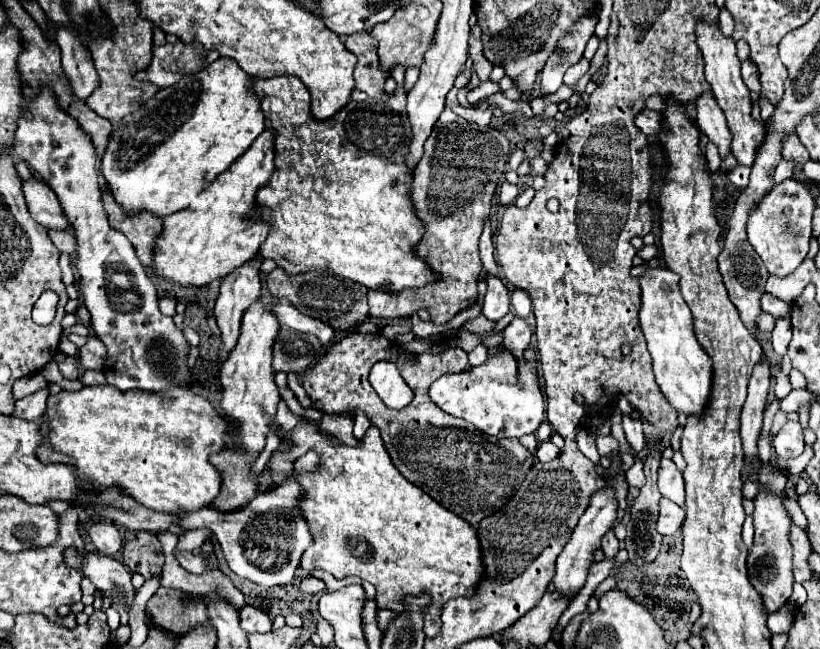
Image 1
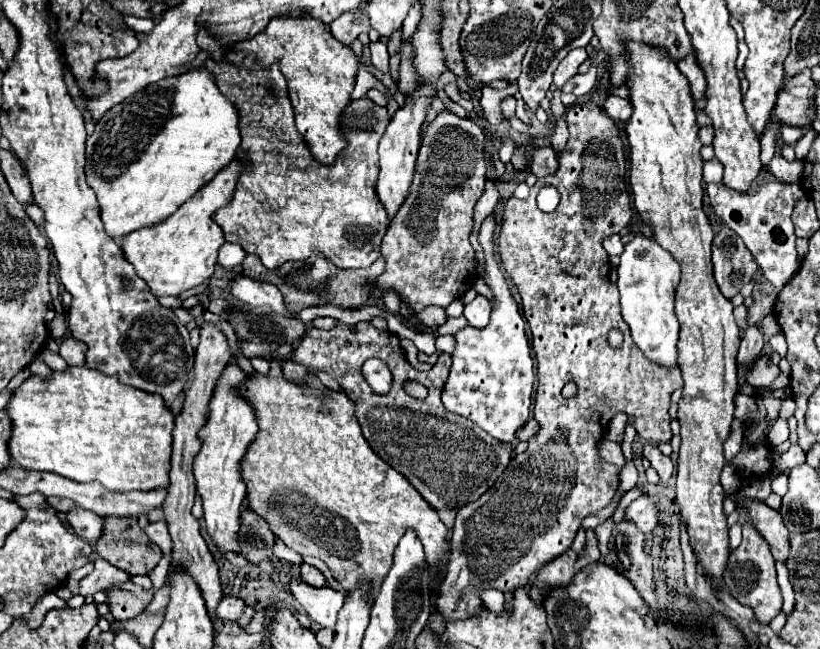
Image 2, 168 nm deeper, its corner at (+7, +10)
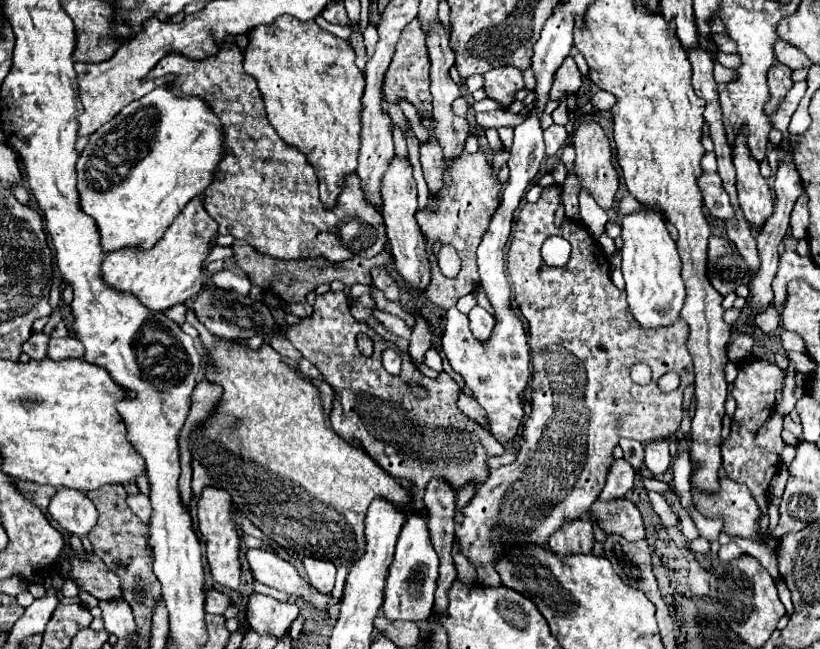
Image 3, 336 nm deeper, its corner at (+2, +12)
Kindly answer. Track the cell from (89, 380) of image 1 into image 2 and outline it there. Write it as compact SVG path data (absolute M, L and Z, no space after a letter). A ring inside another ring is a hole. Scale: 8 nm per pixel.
M43 349L43 353L39 353L39 357L41 357L53 371L65 371L65 369L67 369L67 361L61 359L61 355L51 353L49 349Z

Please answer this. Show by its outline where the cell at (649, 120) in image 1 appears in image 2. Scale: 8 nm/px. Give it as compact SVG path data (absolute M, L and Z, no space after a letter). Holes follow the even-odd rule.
M607 97L605 103L603 103L603 109L607 111L607 115L611 115L613 119L617 121L627 121L631 119L631 101L629 99L623 99L623 97Z

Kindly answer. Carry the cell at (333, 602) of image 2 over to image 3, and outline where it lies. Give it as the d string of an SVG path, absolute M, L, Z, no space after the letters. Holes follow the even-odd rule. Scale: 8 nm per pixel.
M248 549L246 559L250 565L250 573L256 581L284 593L294 593L296 597L302 597L312 603L316 609L324 609L324 605L330 601L330 595L312 589L312 585L304 581L296 573L296 569L288 561L280 559L276 553L264 549Z

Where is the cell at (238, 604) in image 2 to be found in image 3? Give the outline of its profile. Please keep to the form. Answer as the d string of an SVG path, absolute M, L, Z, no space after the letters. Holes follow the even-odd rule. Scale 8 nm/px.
M206 589L206 599L204 599L204 609L206 613L212 613L212 615L222 615L230 605L230 599L216 591L216 589Z

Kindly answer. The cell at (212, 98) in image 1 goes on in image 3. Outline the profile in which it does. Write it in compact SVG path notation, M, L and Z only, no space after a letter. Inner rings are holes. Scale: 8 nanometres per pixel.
M162 85L138 101L132 101L110 123L102 125L88 139L86 149L76 163L76 181L80 209L96 221L104 253L116 249L152 249L164 231L172 225L186 203L200 195L212 181L216 165L224 157L224 135L218 117L200 97L174 97L168 85Z

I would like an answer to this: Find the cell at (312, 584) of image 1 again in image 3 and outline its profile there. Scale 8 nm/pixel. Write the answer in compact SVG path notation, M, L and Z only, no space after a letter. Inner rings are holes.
M312 557L302 559L308 583L320 591L320 593L330 593L334 589L334 577L336 577L336 565L332 561L320 561Z

